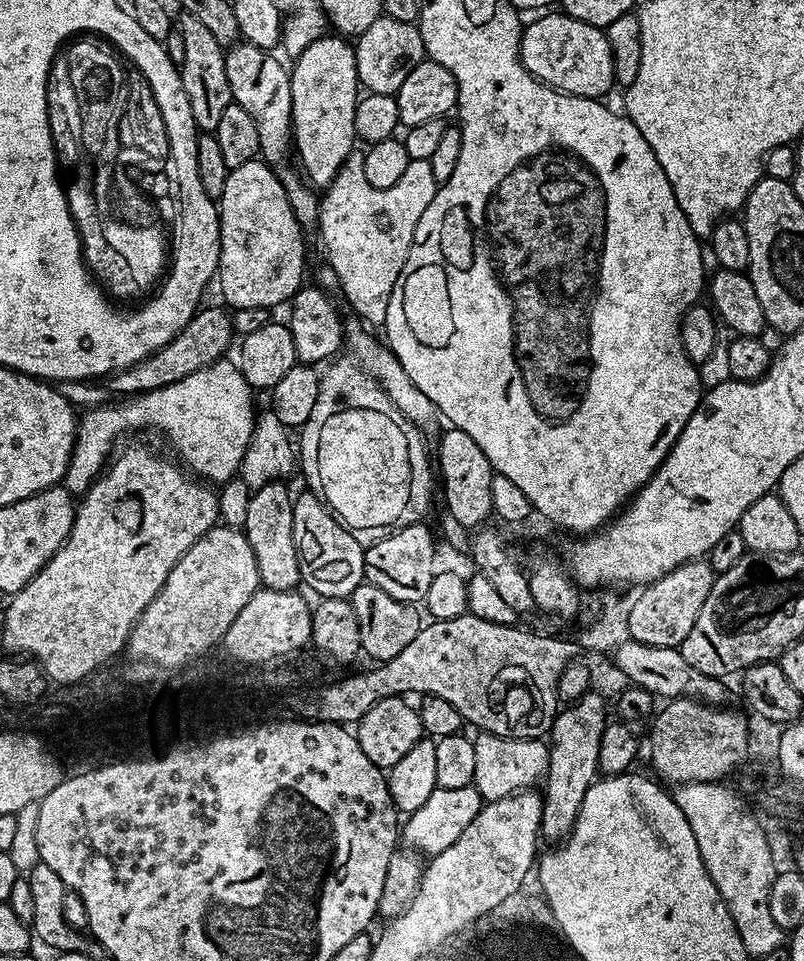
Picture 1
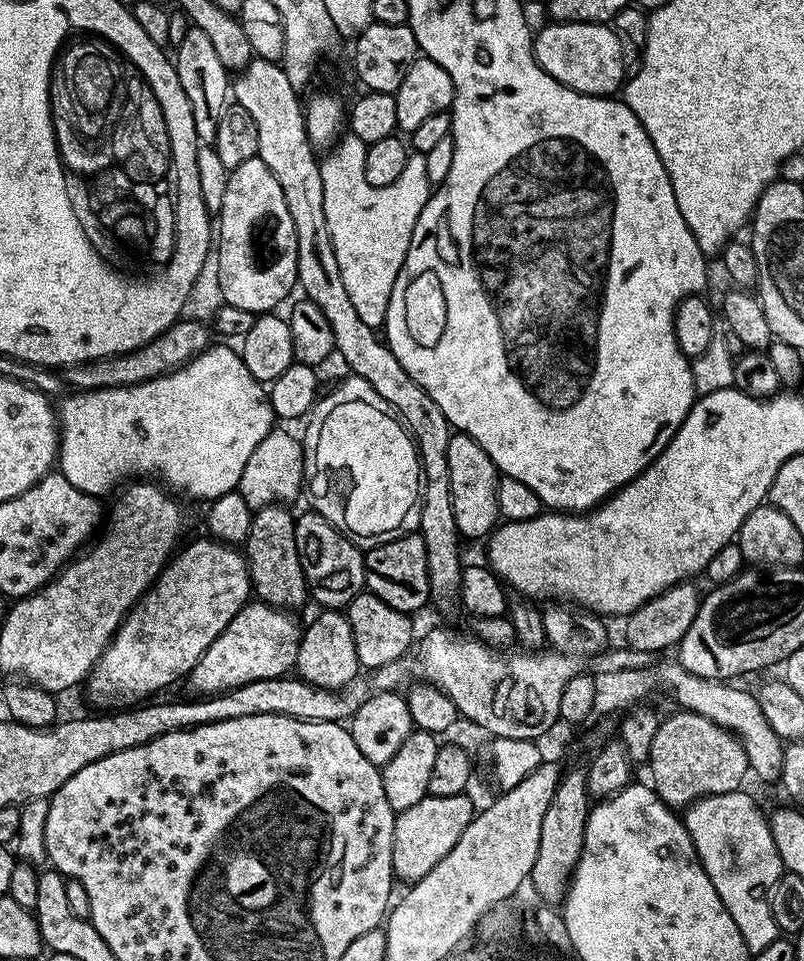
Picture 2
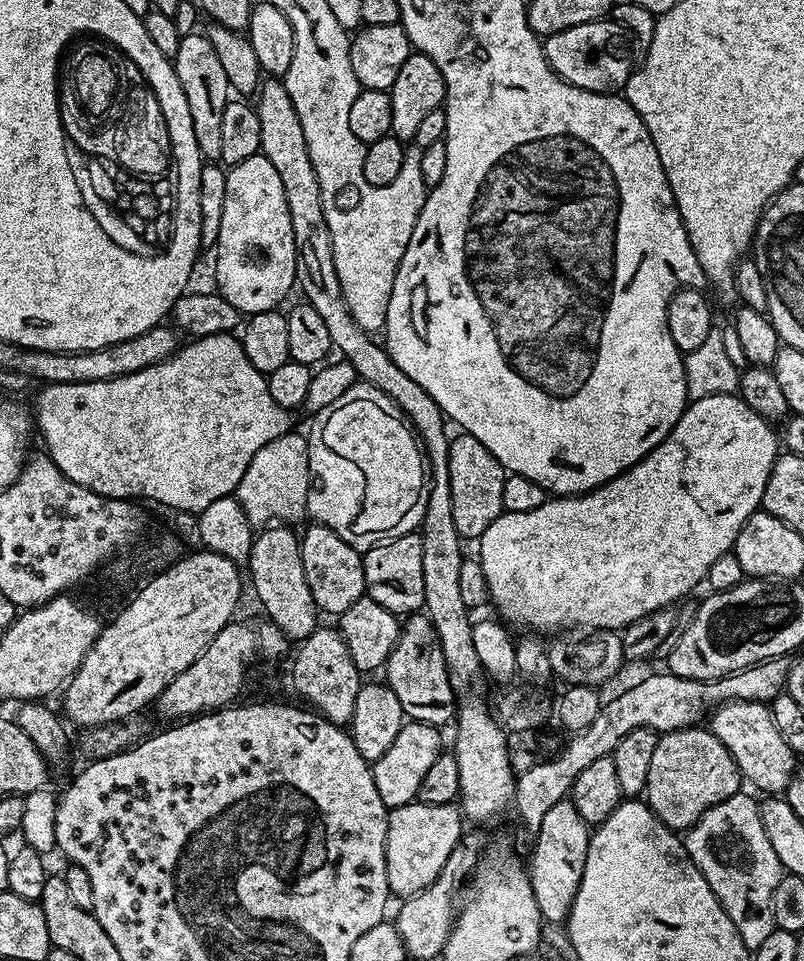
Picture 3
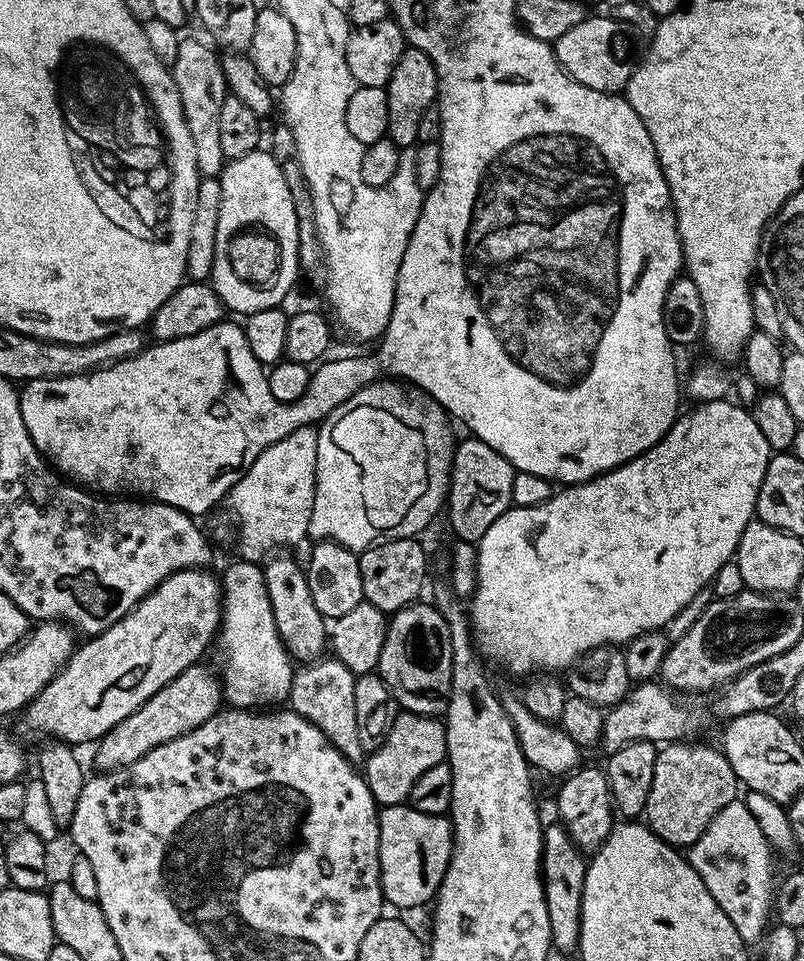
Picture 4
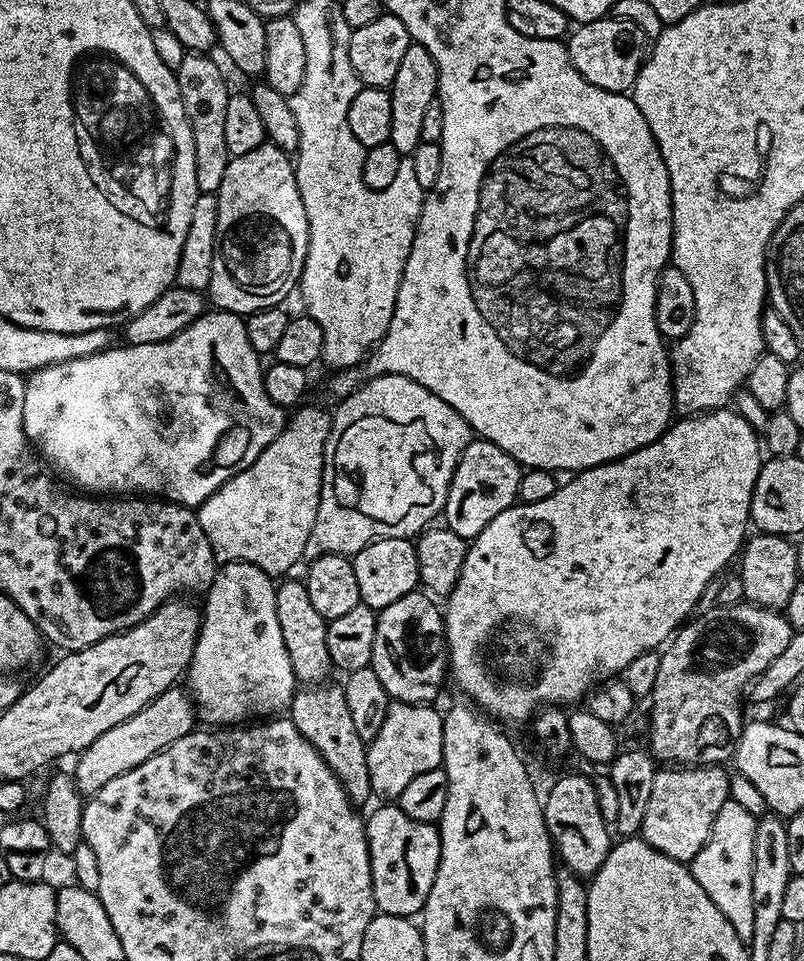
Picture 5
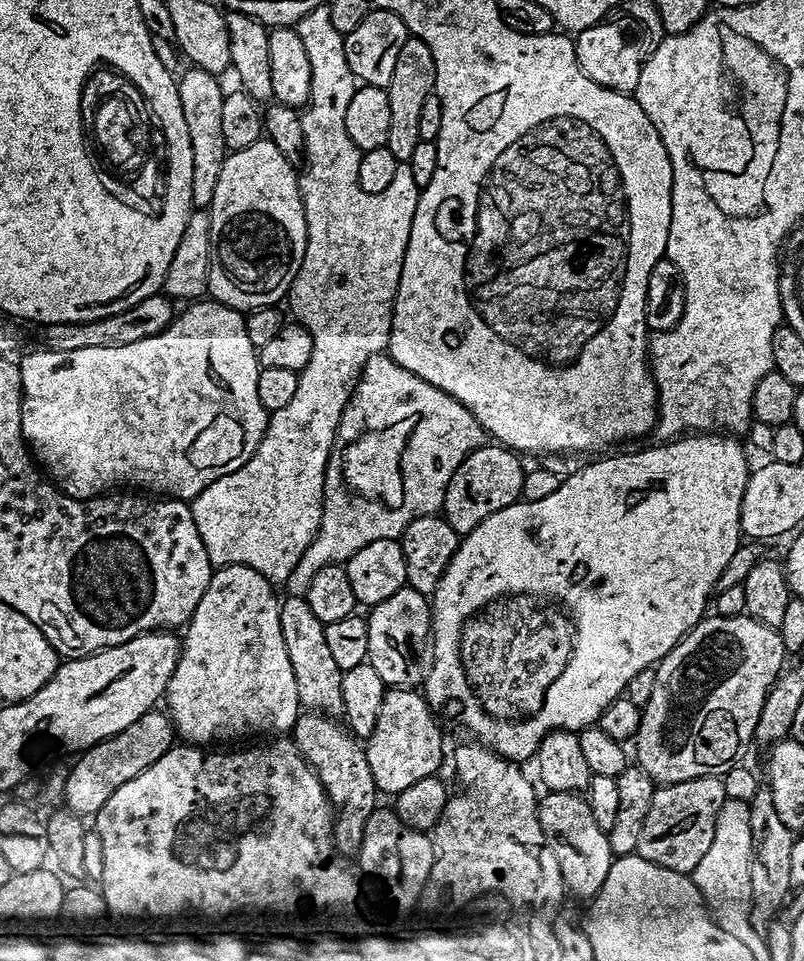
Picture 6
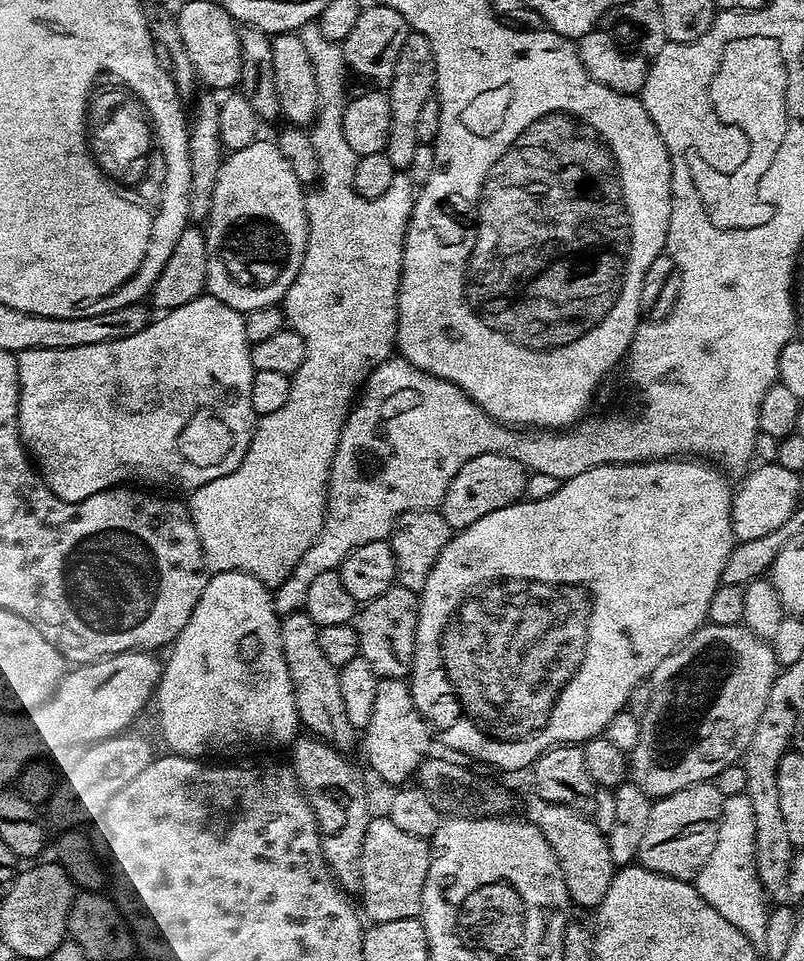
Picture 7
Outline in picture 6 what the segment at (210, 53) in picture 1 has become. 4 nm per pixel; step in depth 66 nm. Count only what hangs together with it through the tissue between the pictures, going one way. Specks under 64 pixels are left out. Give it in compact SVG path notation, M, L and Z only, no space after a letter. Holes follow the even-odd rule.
M188 66L179 73L178 94L182 98L182 114L190 133L190 143L194 154L194 194L192 203L204 210L214 198L214 186L218 186L218 174L222 174L222 162L228 157L226 138L222 138L222 102L226 88L219 84L217 73L207 72L195 66Z

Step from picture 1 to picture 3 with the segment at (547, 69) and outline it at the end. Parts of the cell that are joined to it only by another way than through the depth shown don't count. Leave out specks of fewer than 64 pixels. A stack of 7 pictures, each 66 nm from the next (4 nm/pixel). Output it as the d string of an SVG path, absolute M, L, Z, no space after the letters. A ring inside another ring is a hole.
M611 18L586 22L586 26L570 26L570 30L547 37L543 45L553 70L582 90L619 93L634 71L634 53L628 43L628 33Z

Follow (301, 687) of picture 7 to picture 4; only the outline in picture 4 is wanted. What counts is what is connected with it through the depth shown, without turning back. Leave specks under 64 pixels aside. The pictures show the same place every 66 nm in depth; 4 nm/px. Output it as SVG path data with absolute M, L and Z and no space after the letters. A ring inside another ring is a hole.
M280 556L263 565L266 594L270 596L270 610L274 614L274 626L278 626L284 649L296 662L311 662L325 655L328 642L326 618L314 606L310 598L310 586L303 567L300 568L288 556Z

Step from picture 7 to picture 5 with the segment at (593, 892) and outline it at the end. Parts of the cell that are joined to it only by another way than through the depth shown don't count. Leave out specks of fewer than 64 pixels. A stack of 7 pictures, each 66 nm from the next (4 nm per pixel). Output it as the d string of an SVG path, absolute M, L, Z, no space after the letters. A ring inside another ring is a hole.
M560 776L553 782L548 797L543 797L542 803L544 821L558 853L559 863L578 877L595 876L602 862L606 862L608 851L614 843L609 821L608 824L604 821L604 812L600 809L595 786L584 776Z

